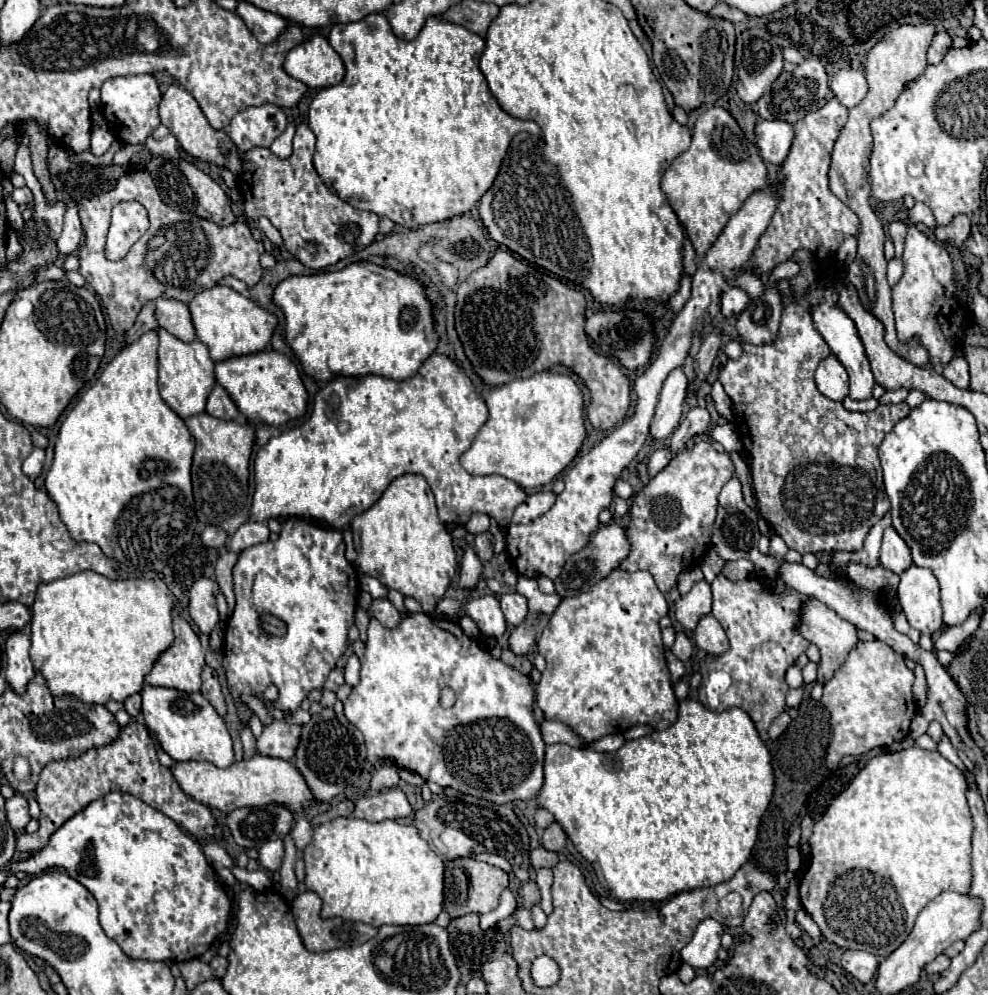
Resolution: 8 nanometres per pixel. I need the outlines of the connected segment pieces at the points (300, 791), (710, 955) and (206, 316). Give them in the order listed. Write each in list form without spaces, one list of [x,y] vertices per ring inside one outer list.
[[[269,755],[243,759],[229,765],[227,769],[219,769],[207,761],[179,761],[171,767],[171,773],[187,797],[215,807],[223,813],[231,813],[239,807],[263,807],[269,803],[281,803],[299,813],[311,805],[311,793],[301,773],[297,773],[297,769],[289,761]]]
[[[711,917],[703,919],[697,929],[693,939],[689,941],[689,945],[685,945],[681,949],[681,959],[691,965],[693,969],[707,969],[713,965],[713,961],[717,959],[717,951],[721,947],[721,933],[723,933],[723,925]]]
[[[215,285],[197,293],[189,303],[189,311],[197,339],[209,347],[209,355],[213,361],[223,361],[229,357],[259,353],[267,349],[273,327],[277,325],[275,315],[225,285]]]

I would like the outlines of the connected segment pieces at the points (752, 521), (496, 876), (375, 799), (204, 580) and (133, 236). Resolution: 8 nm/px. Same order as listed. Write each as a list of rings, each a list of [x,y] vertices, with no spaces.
[[[733,477],[731,481],[725,483],[725,487],[719,493],[719,509],[717,509],[717,519],[713,525],[713,535],[711,535],[711,547],[717,551],[717,555],[725,561],[731,559],[749,559],[755,563],[755,567],[767,575],[769,579],[777,577],[777,569],[781,565],[779,559],[767,557],[759,553],[757,543],[759,543],[759,527],[757,527],[757,511],[749,509],[749,505],[743,501],[741,495],[741,483]]]
[[[455,859],[445,863],[445,901],[443,909],[451,919],[463,917],[467,913],[489,913],[497,907],[501,891],[508,887],[508,873],[489,863],[477,859]]]
[[[393,787],[383,793],[377,793],[377,795],[361,797],[355,803],[353,815],[357,819],[365,819],[365,821],[373,821],[373,823],[385,821],[385,819],[401,819],[401,817],[411,815],[411,805],[409,805],[405,793],[399,787]]]
[[[201,577],[193,583],[189,591],[189,615],[195,621],[195,625],[201,629],[201,633],[211,633],[219,621],[215,595],[219,593],[217,581],[209,577]]]
[[[121,201],[113,207],[111,225],[107,234],[105,257],[119,261],[131,245],[149,229],[147,209],[137,201]]]

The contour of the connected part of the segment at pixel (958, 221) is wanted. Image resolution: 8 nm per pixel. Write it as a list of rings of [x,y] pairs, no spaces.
[[[959,215],[953,219],[951,225],[937,227],[935,235],[937,235],[937,239],[943,239],[945,243],[949,243],[953,247],[961,247],[963,241],[969,237],[969,229],[971,229],[971,219],[967,215]]]

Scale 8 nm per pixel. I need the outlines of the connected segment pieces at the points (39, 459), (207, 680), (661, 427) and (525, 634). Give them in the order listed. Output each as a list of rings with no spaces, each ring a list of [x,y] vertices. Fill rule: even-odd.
[[[35,447],[33,453],[23,461],[23,473],[25,473],[29,479],[39,477],[39,473],[41,473],[41,469],[43,469],[43,461],[45,461],[45,451]]]
[[[205,667],[203,673],[201,673],[201,679],[203,679],[203,687],[201,687],[201,695],[215,707],[215,711],[223,717],[225,715],[225,699],[223,699],[223,693],[221,693],[221,685],[219,685],[219,679],[217,679],[217,673],[215,669],[211,667]]]
[[[681,367],[673,369],[669,377],[663,383],[659,403],[655,409],[655,417],[651,421],[651,437],[653,439],[665,439],[673,433],[673,429],[681,421],[681,411],[685,403],[685,391],[687,391],[687,377]]]
[[[523,575],[517,581],[517,591],[527,597],[529,613],[527,613],[525,621],[511,631],[509,649],[515,655],[527,655],[535,647],[539,635],[543,633],[545,625],[549,623],[551,615],[555,613],[561,597],[557,593],[553,593],[553,595],[541,593],[537,589],[537,579],[523,577]]]

